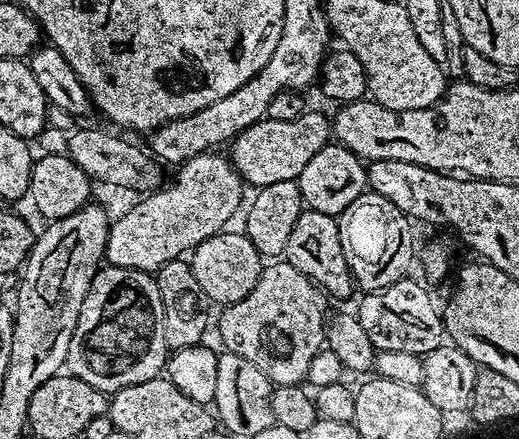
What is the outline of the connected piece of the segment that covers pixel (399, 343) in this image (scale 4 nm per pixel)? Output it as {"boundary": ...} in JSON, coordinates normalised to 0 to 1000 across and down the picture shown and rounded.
{"boundary":[[[780,631],[771,642],[750,647],[750,656],[717,661],[697,672],[688,722],[724,800],[796,802],[817,811],[855,784],[857,754],[848,699],[838,699],[829,665],[811,645],[798,642],[796,633]]]}

